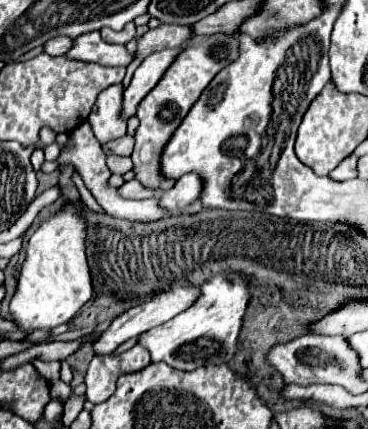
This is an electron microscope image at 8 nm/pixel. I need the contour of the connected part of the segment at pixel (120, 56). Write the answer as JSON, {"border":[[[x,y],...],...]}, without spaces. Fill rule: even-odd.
{"border":[[[98,31],[76,37],[66,57],[80,61],[94,61],[100,65],[122,65],[122,67],[126,67],[134,59],[134,55],[130,55],[124,45],[104,43]]]}

